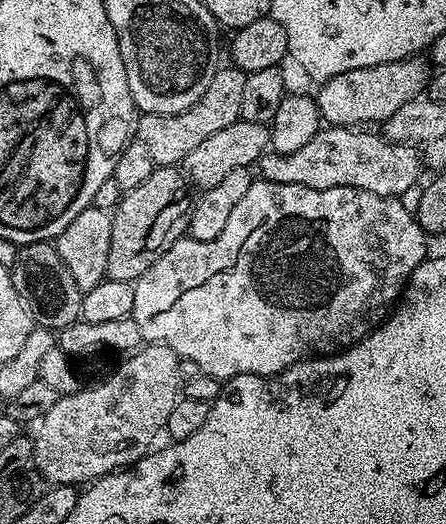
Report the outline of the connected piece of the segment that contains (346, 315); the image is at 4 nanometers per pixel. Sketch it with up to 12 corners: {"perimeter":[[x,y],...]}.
{"perimeter":[[254,179],[132,285],[222,382],[358,344],[427,258],[396,196]]}

